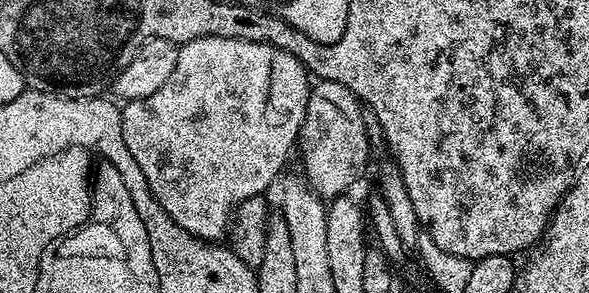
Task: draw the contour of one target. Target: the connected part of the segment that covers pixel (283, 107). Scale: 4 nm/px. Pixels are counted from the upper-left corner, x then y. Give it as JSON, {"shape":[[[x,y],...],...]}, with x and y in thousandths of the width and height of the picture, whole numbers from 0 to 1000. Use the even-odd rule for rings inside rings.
{"shape":[[[350,123],[323,137],[319,150],[309,154],[301,184],[301,218],[294,225],[294,253],[287,253],[287,280],[273,294],[273,307],[253,321],[253,334],[238,341],[217,341],[207,358],[209,386],[209,468],[219,526],[239,567],[239,594],[246,594],[246,621],[253,648],[267,676],[267,689],[287,730],[287,744],[307,785],[328,799],[346,826],[372,826],[387,802],[396,761],[399,713],[409,689],[416,689],[431,669],[447,669],[452,642],[475,611],[474,584],[487,560],[487,529],[503,502],[509,464],[509,437],[520,399],[521,338],[525,317],[525,249],[514,229],[514,215],[501,198],[497,184],[472,164],[463,150],[445,150],[428,137],[397,137],[380,123]]]}

